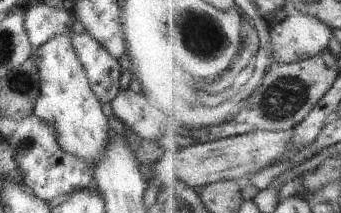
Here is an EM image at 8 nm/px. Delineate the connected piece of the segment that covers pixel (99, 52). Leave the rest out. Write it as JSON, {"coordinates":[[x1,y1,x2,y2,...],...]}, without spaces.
{"coordinates":[[86,31,82,34,69,32,71,45,84,69,90,90,104,104,110,102,120,90,120,66,103,46]]}

